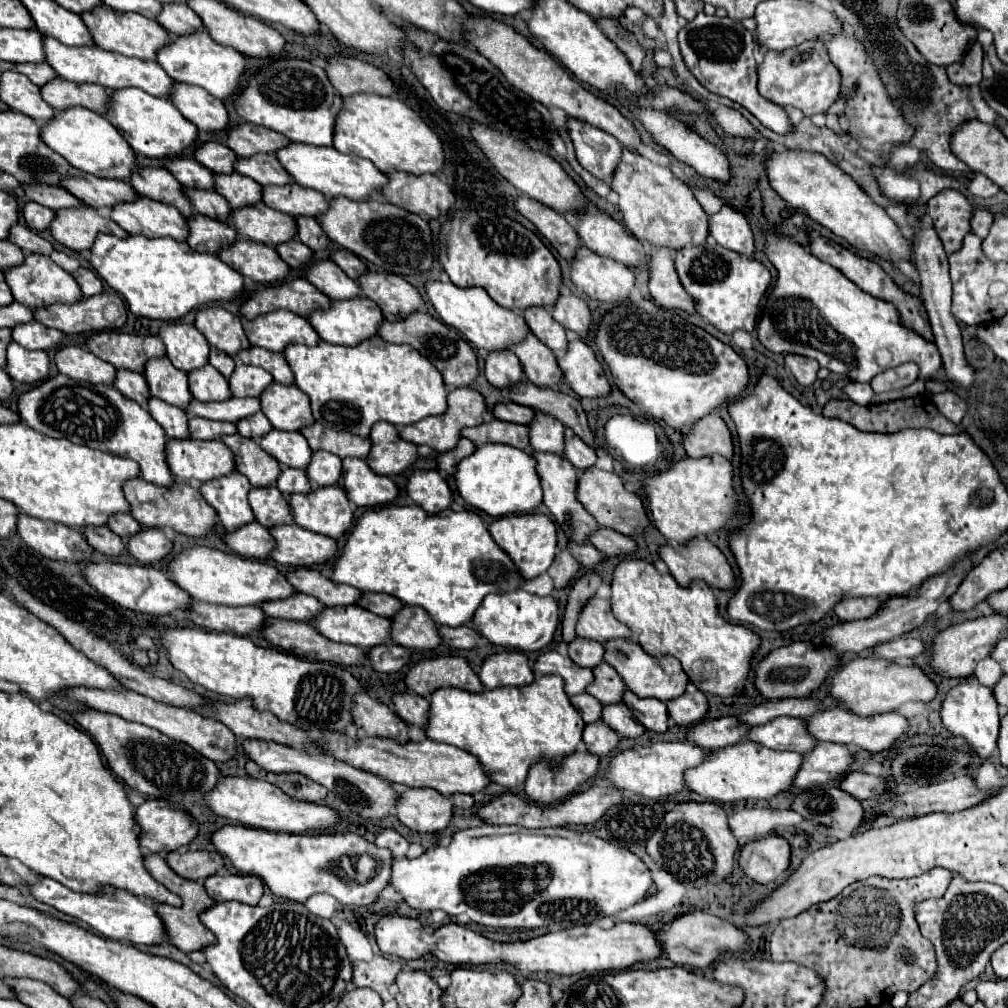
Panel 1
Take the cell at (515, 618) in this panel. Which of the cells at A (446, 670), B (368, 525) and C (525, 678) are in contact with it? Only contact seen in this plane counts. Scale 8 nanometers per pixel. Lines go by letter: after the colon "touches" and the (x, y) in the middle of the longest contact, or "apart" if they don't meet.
A: apart
B: touches (489, 594)
C: touches (516, 650)

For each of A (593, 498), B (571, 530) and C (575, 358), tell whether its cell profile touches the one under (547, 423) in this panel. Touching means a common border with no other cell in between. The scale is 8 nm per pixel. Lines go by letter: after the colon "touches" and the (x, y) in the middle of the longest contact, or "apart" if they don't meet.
A: apart
B: touches (545, 452)
C: apart

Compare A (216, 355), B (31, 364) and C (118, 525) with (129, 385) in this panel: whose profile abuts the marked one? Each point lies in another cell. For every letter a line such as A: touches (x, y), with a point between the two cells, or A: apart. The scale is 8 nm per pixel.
A: apart
B: apart
C: apart

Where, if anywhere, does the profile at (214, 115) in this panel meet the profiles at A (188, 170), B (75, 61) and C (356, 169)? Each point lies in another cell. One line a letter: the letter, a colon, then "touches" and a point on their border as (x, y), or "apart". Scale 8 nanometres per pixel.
A: apart
B: touches (169, 89)
C: apart

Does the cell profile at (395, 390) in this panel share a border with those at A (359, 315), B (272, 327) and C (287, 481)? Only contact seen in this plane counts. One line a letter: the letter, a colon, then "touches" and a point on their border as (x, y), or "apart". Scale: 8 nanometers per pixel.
A: touches (347, 345)
B: touches (300, 343)
C: apart

